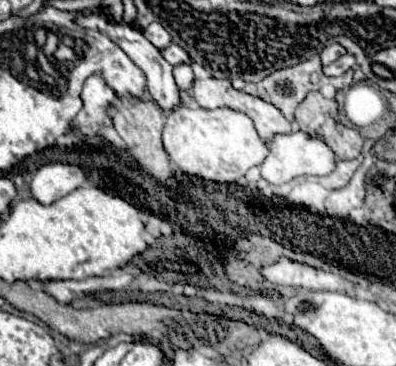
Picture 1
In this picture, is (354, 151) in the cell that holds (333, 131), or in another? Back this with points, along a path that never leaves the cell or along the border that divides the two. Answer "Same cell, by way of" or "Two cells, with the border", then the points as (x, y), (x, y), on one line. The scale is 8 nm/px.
Same cell, by way of (353, 151)

